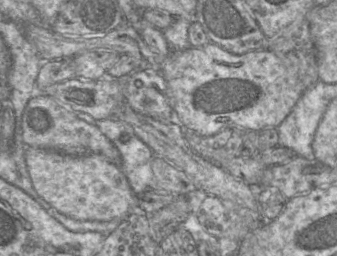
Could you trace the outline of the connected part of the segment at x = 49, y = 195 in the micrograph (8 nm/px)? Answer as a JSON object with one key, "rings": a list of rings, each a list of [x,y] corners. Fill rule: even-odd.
{"rings":[[[27,147],[25,162],[36,193],[52,208],[70,218],[83,221],[111,221],[123,219],[138,209],[138,198],[118,165],[110,162],[102,155],[88,153],[84,155],[68,155],[60,152]]]}

